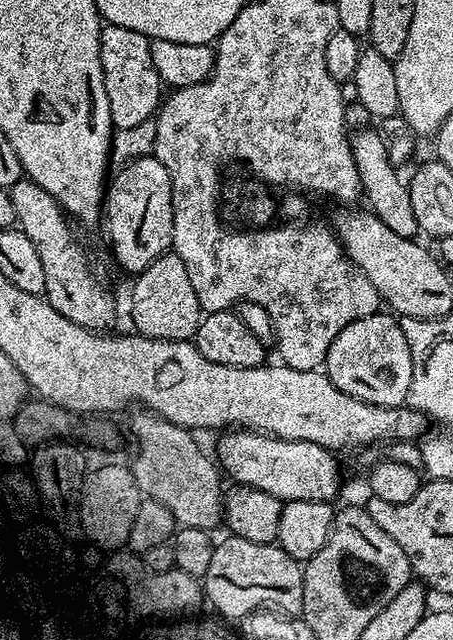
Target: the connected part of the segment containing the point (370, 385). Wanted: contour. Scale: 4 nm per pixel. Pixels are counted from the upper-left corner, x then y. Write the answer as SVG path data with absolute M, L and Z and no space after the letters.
M384 311L350 323L333 340L324 371L336 387L364 402L378 406L398 406L409 400L412 355L399 320Z

